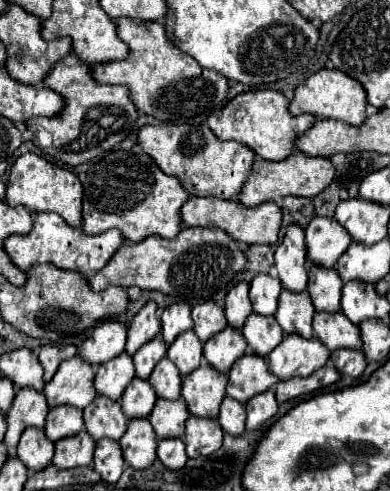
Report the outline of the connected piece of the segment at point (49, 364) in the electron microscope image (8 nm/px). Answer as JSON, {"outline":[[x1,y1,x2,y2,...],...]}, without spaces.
{"outline":[[43,345,41,351,39,351,39,361,45,369,45,383,51,381,51,377,55,375,57,367,61,365,63,359,69,359,77,353,75,345,63,345,63,347,55,347,55,345]]}

